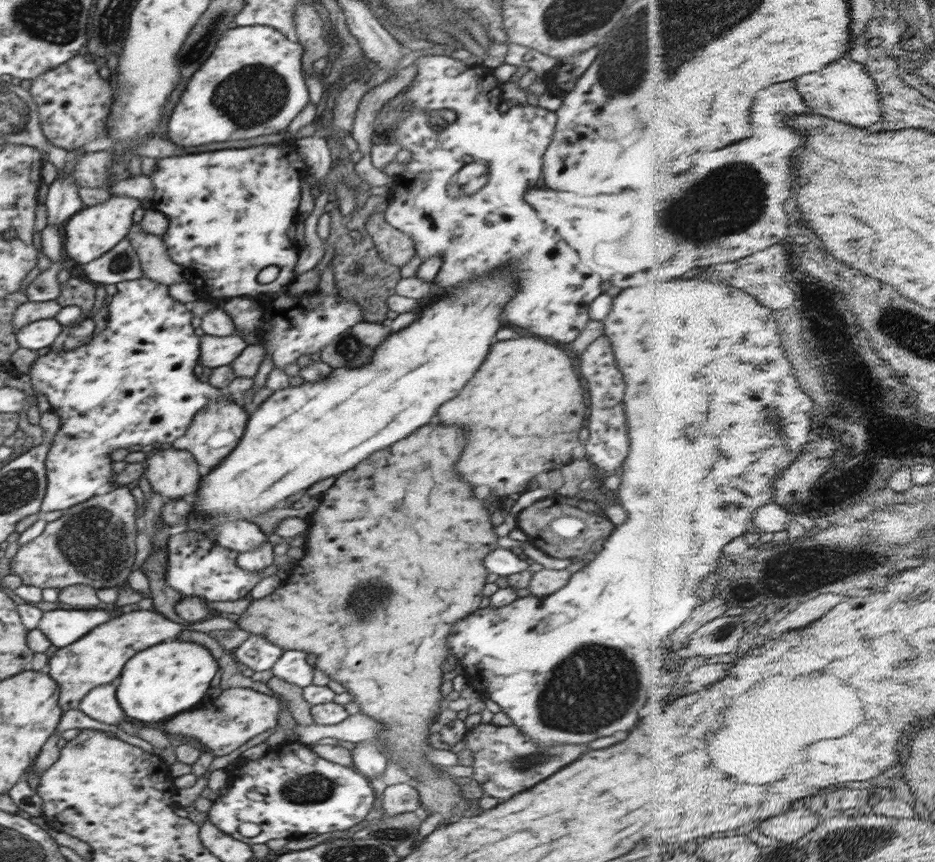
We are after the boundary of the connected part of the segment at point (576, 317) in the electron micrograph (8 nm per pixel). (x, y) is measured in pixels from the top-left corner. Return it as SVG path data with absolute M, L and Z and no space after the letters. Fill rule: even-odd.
M420 56L416 58L413 64L417 66L417 73L415 74L415 79L411 82L411 86L403 90L398 96L389 100L386 104L382 105L382 108L377 112L375 118L376 126L382 126L383 130L387 132L387 139L390 139L390 134L395 138L401 148L408 150L410 152L412 159L410 162L404 164L404 172L401 176L395 178L390 188L390 194L385 208L385 213L383 217L388 224L396 227L396 230L401 230L405 232L415 244L415 252L423 260L428 260L429 258L436 258L439 256L443 261L441 262L441 270L435 277L434 282L438 286L444 288L453 287L456 285L466 285L470 281L482 281L484 277L491 277L496 273L499 273L504 267L508 267L513 274L514 280L519 284L519 291L513 296L512 300L509 300L508 306L504 308L504 316L510 324L514 326L520 326L520 328L526 328L532 334L538 334L538 336L546 336L546 338L552 338L556 342L566 342L566 346L570 344L584 329L588 322L591 321L589 317L589 303L591 303L597 296L603 293L602 285L603 279L600 278L599 274L594 274L594 278L588 274L584 276L584 266L578 262L578 257L576 252L569 245L566 246L567 242L564 242L564 238L556 236L543 220L540 220L539 212L536 212L532 206L530 206L526 200L524 200L524 194L528 190L536 188L538 180L542 178L543 172L543 154L546 152L548 145L551 143L552 137L555 134L555 126L557 123L557 114L542 108L539 105L516 105L510 108L506 112L500 112L498 110L498 105L503 102L502 97L502 82L495 77L495 69L486 67L483 64L468 65L464 61L455 60L454 58L443 56ZM431 110L454 110L456 113L456 120L454 124L446 124L446 121L442 117L437 117L433 121L430 119ZM470 163L482 163L488 167L489 177L486 186L482 187L478 192L472 195L464 194L461 187L457 184L458 171L465 165Z

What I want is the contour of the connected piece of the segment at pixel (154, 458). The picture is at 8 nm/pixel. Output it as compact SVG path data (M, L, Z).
M160 449L146 459L146 478L162 498L191 501L202 478L201 469L187 450Z

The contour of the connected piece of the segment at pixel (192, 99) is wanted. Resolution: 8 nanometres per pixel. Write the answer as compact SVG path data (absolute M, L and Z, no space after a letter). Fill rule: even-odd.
M271 26L224 31L210 57L187 80L167 122L169 140L200 146L278 133L310 102L301 68L303 49Z

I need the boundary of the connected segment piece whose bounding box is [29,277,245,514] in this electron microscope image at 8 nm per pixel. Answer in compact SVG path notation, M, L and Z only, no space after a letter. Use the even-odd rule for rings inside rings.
M138 278L136 280L128 280L119 282L116 285L116 295L112 297L109 304L109 317L107 318L107 327L100 333L94 334L88 342L80 343L78 347L72 349L72 351L50 351L48 354L42 355L34 366L30 369L29 375L31 376L31 383L34 392L37 394L45 395L50 405L50 412L56 413L58 420L60 420L60 429L53 438L48 452L45 469L47 470L47 491L41 504L41 513L52 512L52 510L65 511L72 506L76 506L90 497L98 494L111 487L111 478L113 477L113 464L111 460L111 454L118 450L118 448L126 448L134 446L134 444L154 444L158 442L173 443L178 438L182 438L188 428L192 424L192 420L195 418L196 413L200 410L204 410L204 406L210 406L212 402L220 402L220 400L230 400L236 402L238 405L244 407L244 394L232 395L220 390L215 386L212 386L206 380L200 380L196 378L194 374L194 368L199 362L200 352L200 337L196 335L191 320L193 319L192 313L189 310L189 306L175 301L168 293L168 285L160 284L158 281L150 280L149 278Z

